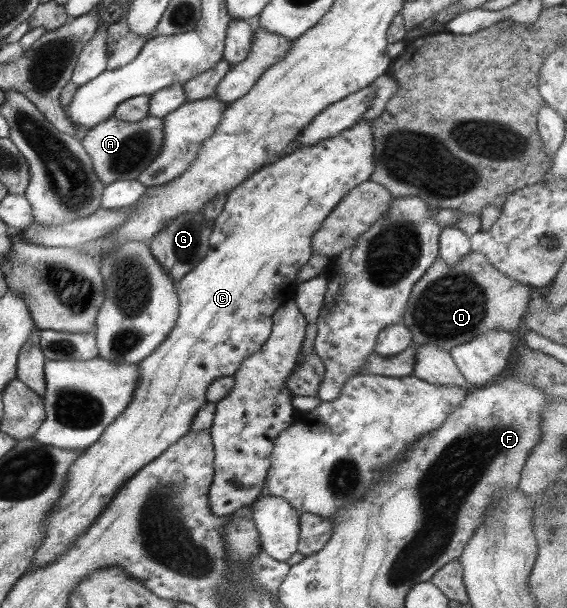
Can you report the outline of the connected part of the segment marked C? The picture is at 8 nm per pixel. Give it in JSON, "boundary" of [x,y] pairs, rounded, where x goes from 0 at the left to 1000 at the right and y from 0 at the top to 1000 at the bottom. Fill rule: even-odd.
{"boundary":[[[633,197],[587,227],[489,260],[437,288],[402,316],[390,349],[374,363],[362,423],[309,465],[314,520],[305,541],[270,582],[242,597],[243,632],[228,666],[185,702],[168,729],[122,763],[104,817],[78,847],[78,885],[58,910],[48,941],[101,921],[101,914],[108,914],[108,908],[115,908],[145,873],[160,867],[217,794],[332,711],[344,678],[363,661],[360,646],[372,627],[409,618],[434,587],[457,579],[476,553],[481,513],[517,490],[524,446],[550,418],[552,385],[612,316],[647,298],[658,285],[654,201]]]}

